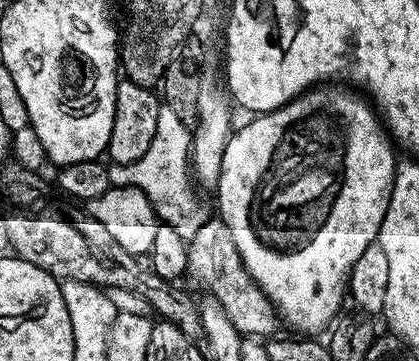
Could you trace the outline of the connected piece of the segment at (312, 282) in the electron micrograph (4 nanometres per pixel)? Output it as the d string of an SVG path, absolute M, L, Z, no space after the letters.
M327 82L322 86L307 89L303 95L298 96L296 100L290 100L285 106L251 118L244 128L236 127L232 131L231 137L227 139L225 154L221 158L221 174L217 185L217 193L219 192L218 219L223 220L225 226L229 226L229 230L233 234L233 242L237 245L237 252L241 254L243 265L247 267L247 273L255 279L255 285L275 305L278 319L282 323L284 320L295 331L292 333L319 334L315 332L321 331L322 328L330 329L333 321L340 315L339 307L343 304L343 296L345 300L348 295L353 266L357 262L357 258L361 258L361 254L365 254L365 250L369 250L369 246L378 241L381 222L385 218L385 210L389 206L391 187L395 181L397 167L397 159L395 160L395 152L391 149L391 144L393 145L392 137L385 131L385 125L378 111L358 91L339 82Z

